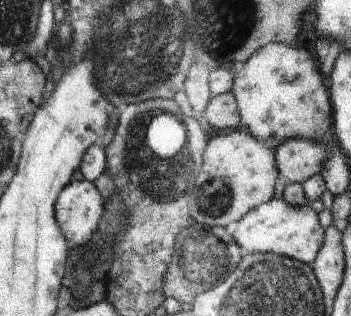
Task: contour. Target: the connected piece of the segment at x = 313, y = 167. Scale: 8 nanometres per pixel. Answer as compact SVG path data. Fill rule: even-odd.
M309 137L288 138L275 149L274 154L279 175L288 184L302 184L320 173L329 152L329 144Z

